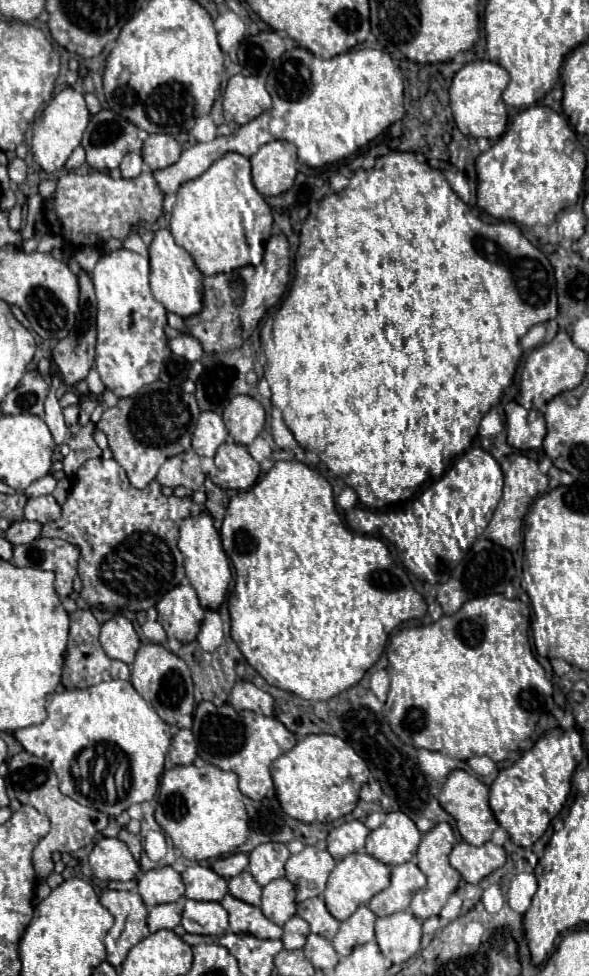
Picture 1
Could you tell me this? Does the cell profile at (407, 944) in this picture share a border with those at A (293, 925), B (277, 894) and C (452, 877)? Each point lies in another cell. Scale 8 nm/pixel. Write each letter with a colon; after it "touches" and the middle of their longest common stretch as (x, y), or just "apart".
A: apart
B: apart
C: touches (415, 915)

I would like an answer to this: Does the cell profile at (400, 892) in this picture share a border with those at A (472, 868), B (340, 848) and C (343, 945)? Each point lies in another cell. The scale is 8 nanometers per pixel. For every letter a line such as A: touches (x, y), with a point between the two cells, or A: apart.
A: apart
B: apart
C: touches (372, 911)

